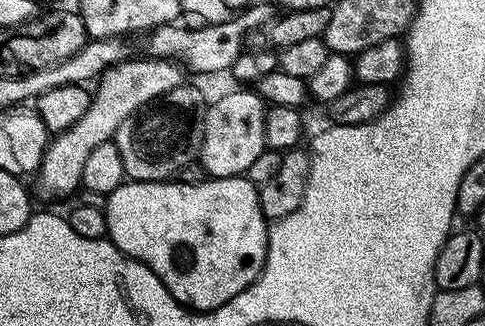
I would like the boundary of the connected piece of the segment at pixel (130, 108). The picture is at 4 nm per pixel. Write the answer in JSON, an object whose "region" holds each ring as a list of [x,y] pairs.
{"region":[[[151,55],[145,58],[145,61],[120,61],[100,74],[95,82],[92,102],[86,115],[82,115],[82,119],[78,119],[66,131],[55,134],[49,140],[48,150],[44,153],[38,176],[35,178],[36,189],[42,196],[68,197],[75,189],[79,190],[82,167],[86,163],[86,158],[94,152],[94,147],[113,140],[118,127],[122,127],[122,123],[126,123],[130,115],[145,109],[149,103],[166,95],[166,91],[174,91],[174,87],[185,84],[185,70],[177,62]]]}

